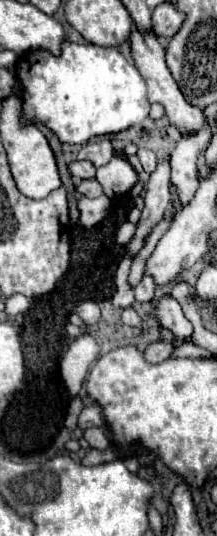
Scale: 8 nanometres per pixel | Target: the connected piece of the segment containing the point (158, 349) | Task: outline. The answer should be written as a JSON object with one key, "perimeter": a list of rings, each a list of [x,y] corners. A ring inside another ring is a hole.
{"perimeter":[[[153,342],[153,344],[149,344],[147,348],[145,348],[145,358],[149,360],[149,362],[163,362],[163,360],[167,360],[167,358],[171,358],[171,352],[175,350],[175,346],[171,344],[171,342]]]}

